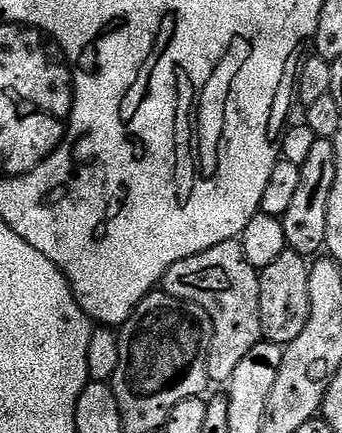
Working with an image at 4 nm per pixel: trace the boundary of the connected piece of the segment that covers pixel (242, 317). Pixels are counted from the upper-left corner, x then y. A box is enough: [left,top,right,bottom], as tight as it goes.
[163,240,263,386]

